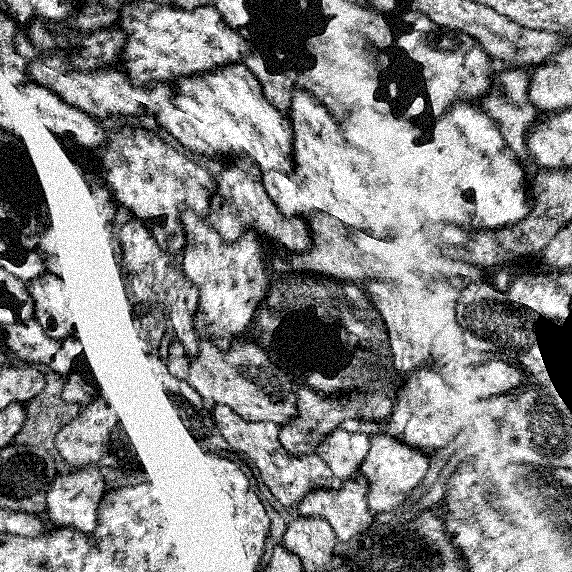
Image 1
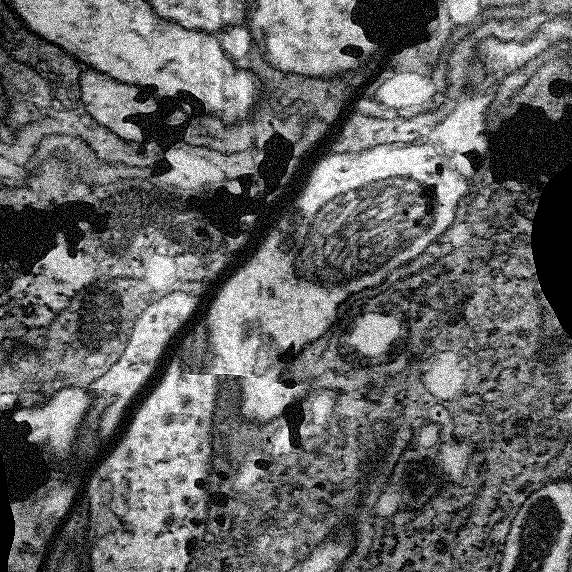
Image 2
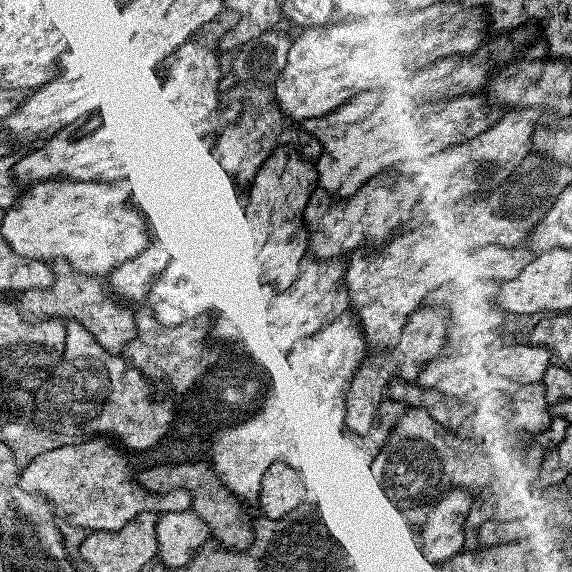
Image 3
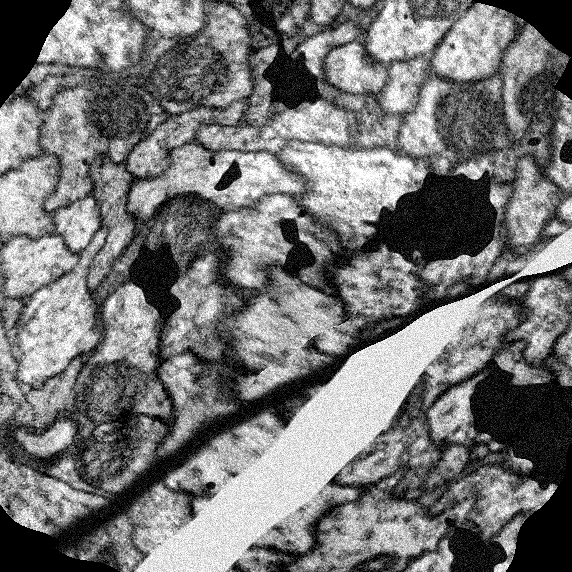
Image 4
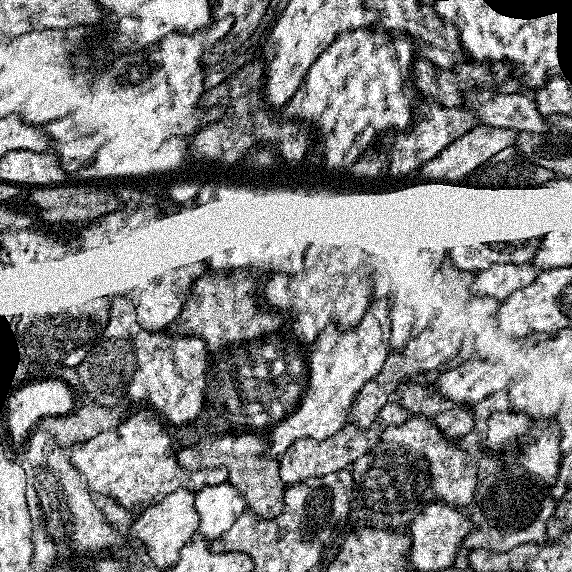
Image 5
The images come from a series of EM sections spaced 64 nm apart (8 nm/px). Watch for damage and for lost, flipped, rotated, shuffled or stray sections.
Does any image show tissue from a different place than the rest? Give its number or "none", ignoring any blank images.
2

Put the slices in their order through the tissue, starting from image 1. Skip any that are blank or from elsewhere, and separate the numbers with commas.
1, 5, 4, 3

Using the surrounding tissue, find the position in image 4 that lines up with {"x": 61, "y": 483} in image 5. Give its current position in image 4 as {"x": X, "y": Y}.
{"x": 6, "y": 376}

